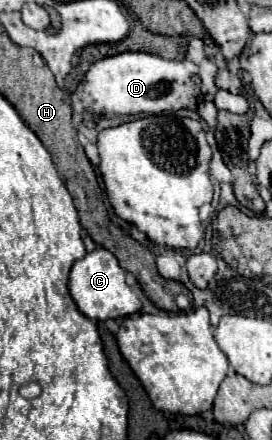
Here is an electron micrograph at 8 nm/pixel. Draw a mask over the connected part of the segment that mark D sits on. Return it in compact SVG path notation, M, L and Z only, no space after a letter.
M123 52L115 56L101 58L91 64L87 74L77 86L77 96L83 100L85 110L91 114L159 114L159 112L175 112L175 110L197 110L201 100L201 78L199 66L189 60L165 60L147 52Z

